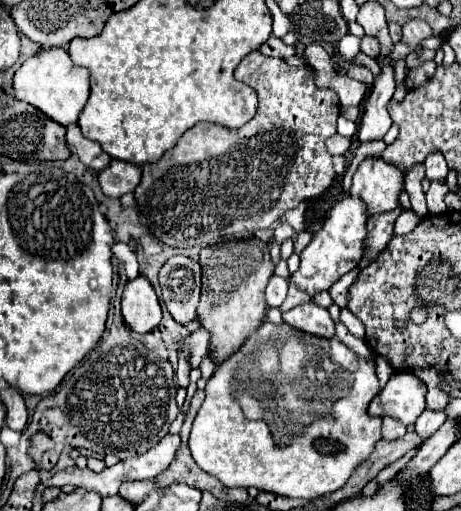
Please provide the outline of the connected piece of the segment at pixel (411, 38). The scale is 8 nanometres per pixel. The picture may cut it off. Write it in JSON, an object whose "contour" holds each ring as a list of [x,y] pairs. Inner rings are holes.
{"contour":[[[412,18],[412,20],[408,20],[408,22],[404,24],[404,28],[402,28],[402,40],[408,42],[414,50],[420,46],[420,40],[424,40],[424,38],[428,38],[428,36],[432,36],[432,28],[430,28],[430,24],[428,24],[426,20],[422,20],[422,18]]]}

